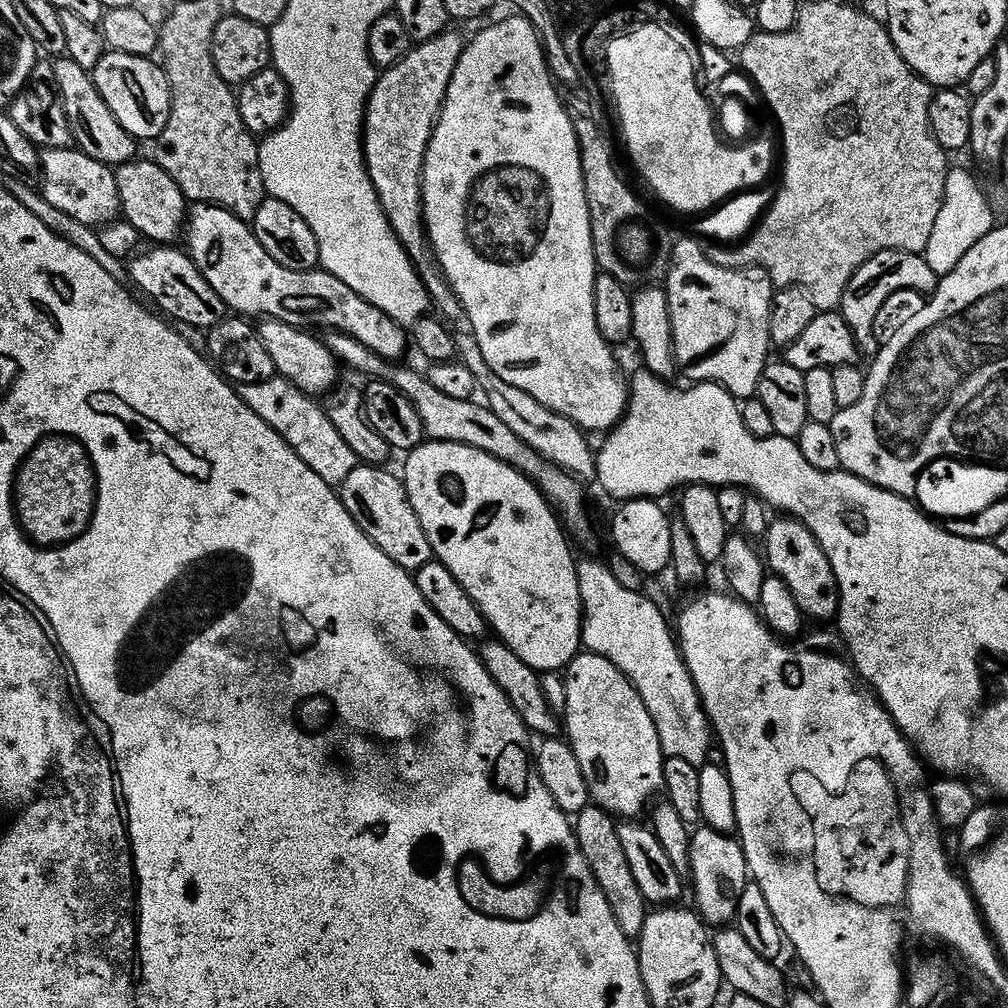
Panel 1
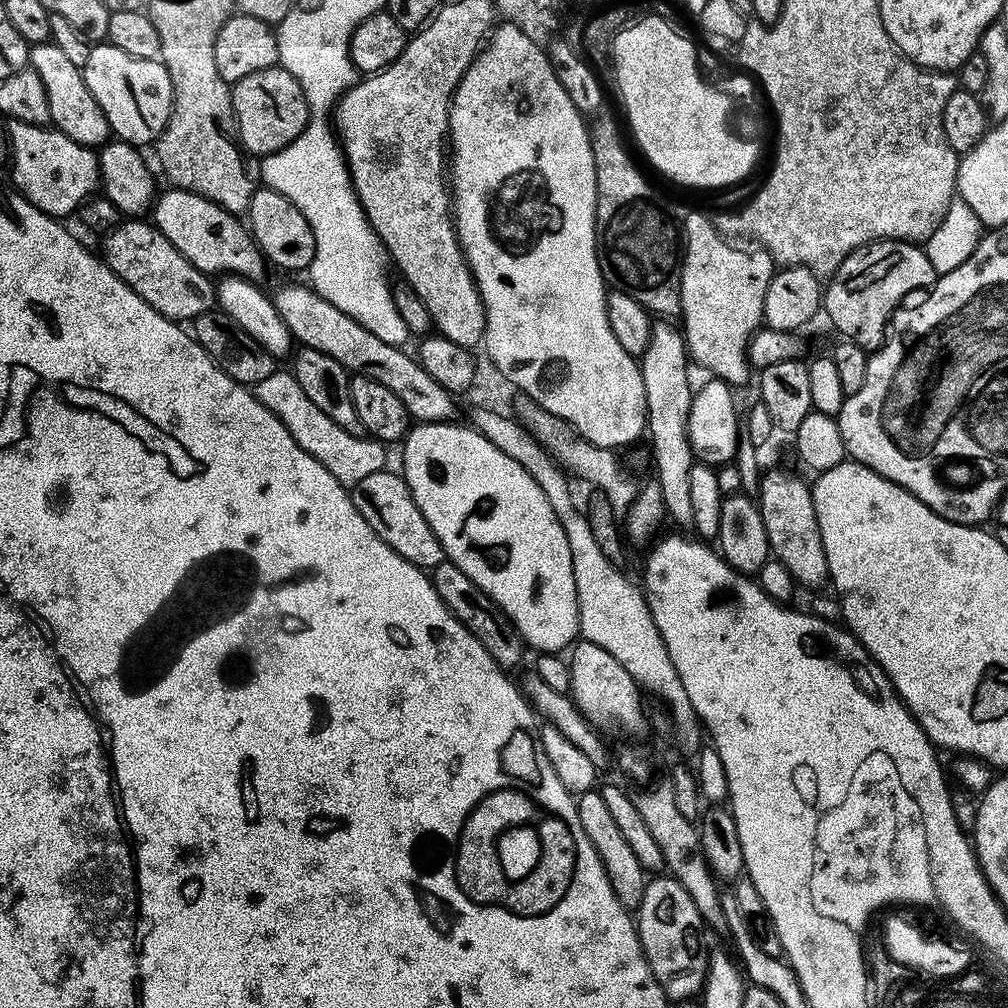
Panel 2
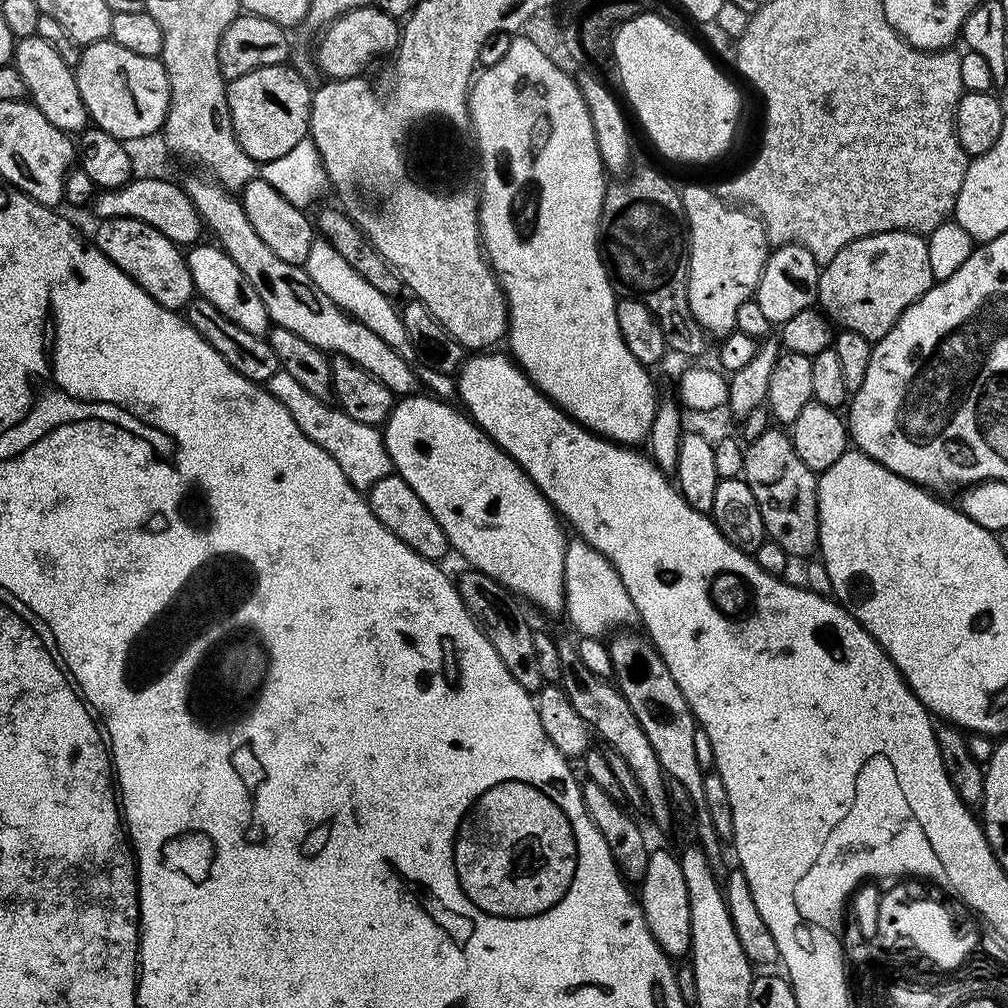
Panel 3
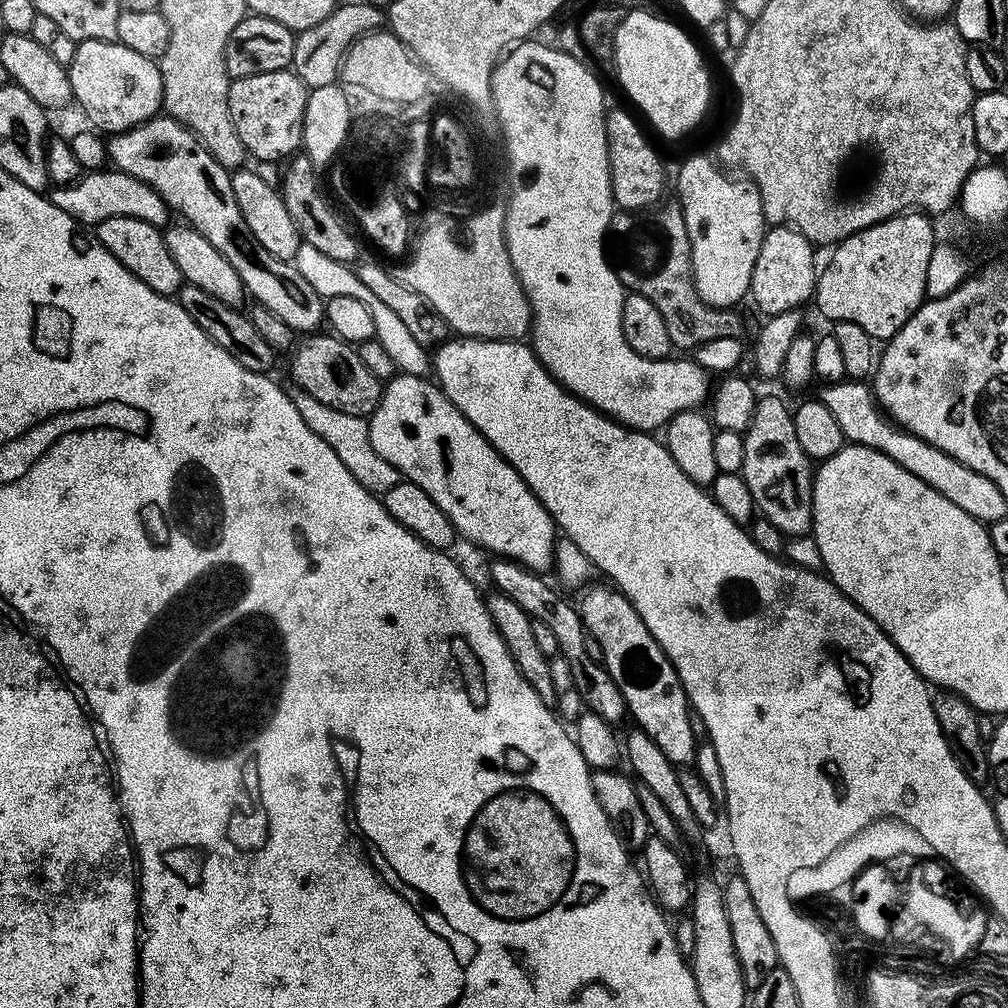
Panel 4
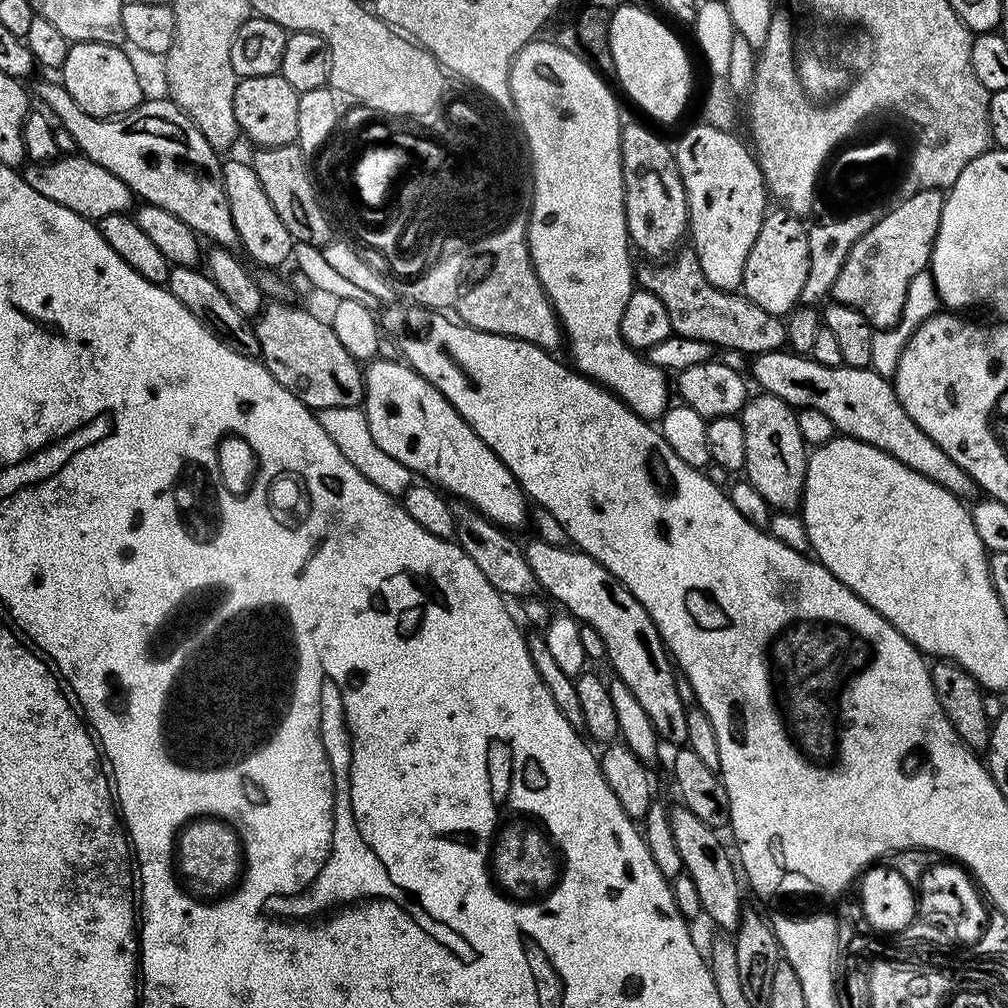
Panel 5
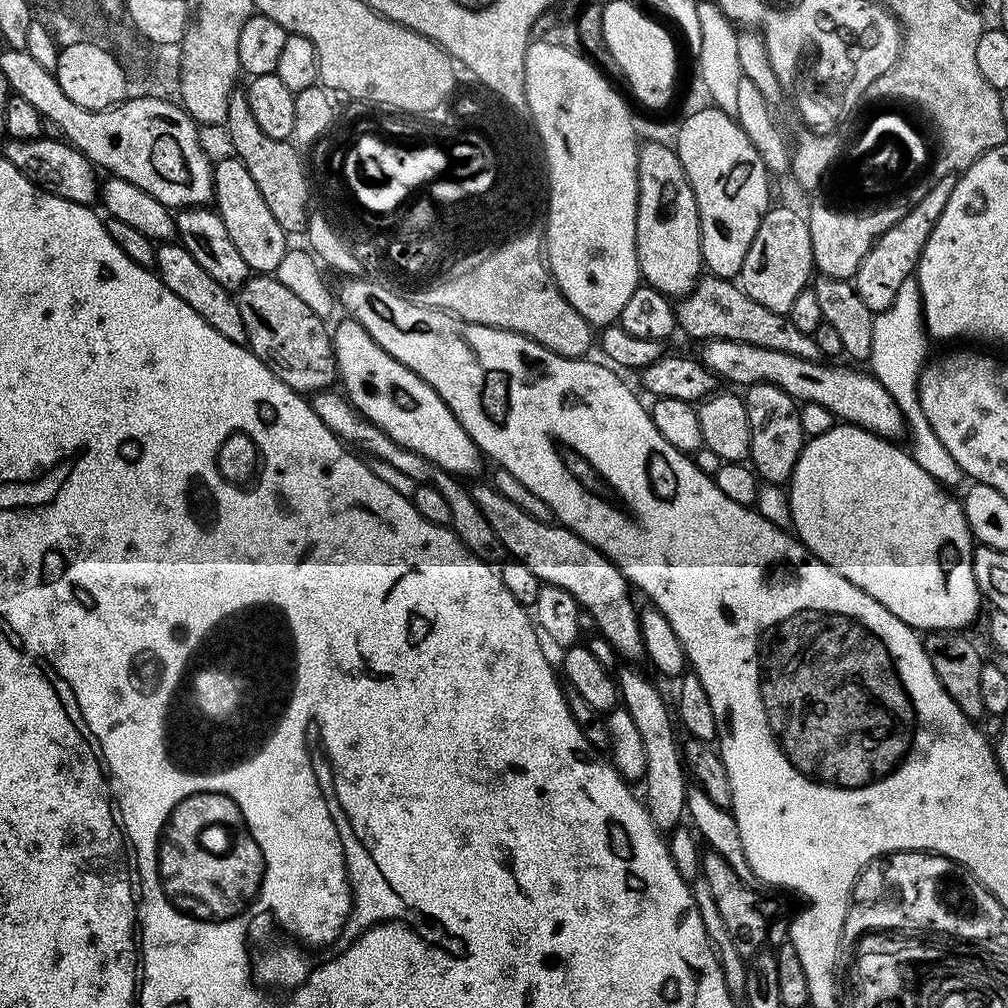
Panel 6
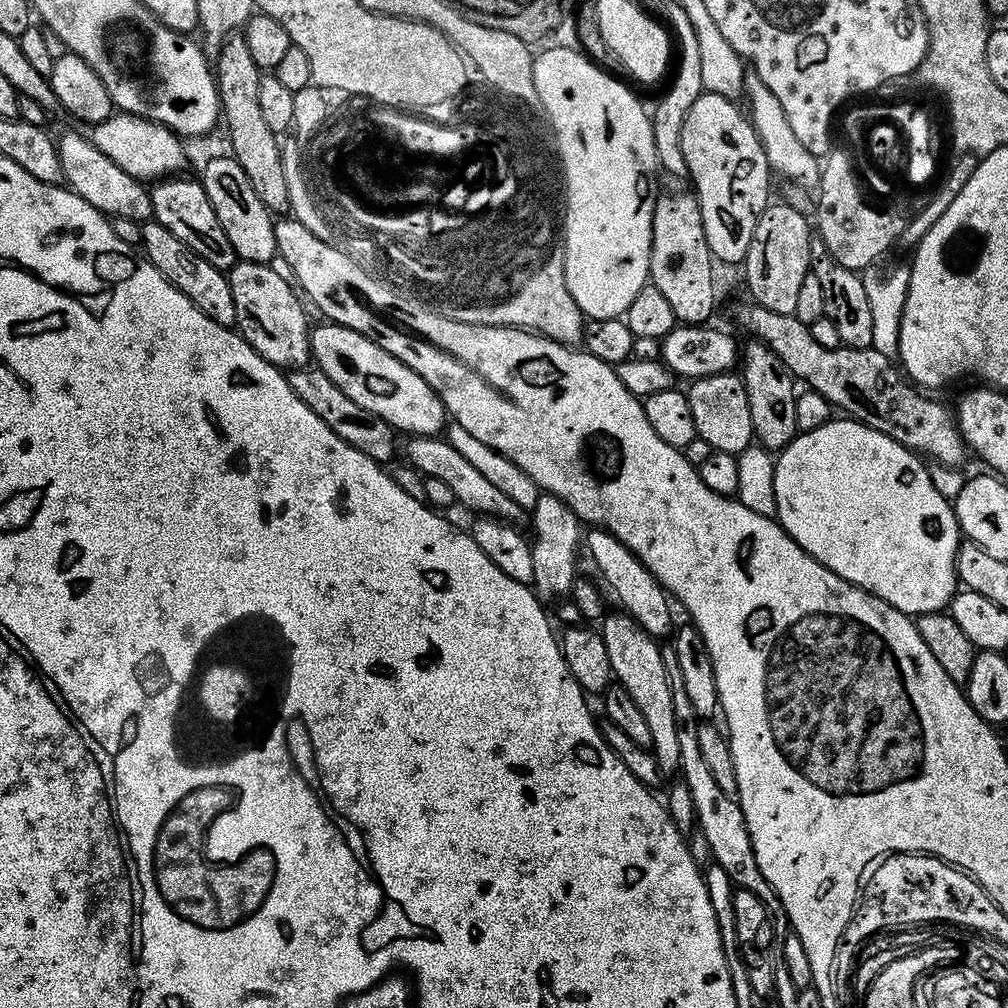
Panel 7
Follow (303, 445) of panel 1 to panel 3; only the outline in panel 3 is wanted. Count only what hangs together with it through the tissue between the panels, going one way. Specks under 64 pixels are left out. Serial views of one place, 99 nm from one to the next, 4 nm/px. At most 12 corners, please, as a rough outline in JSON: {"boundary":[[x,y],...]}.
{"boundary":[[285,372],[266,387],[298,430],[367,490],[393,475],[377,425]]}

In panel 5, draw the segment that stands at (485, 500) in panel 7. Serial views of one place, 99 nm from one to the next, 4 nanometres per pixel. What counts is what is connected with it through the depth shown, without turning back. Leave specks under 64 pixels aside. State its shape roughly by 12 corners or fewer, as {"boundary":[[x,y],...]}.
{"boundary":[[532,538],[541,589],[594,626],[659,739],[683,745],[678,672],[642,602],[575,547]]}

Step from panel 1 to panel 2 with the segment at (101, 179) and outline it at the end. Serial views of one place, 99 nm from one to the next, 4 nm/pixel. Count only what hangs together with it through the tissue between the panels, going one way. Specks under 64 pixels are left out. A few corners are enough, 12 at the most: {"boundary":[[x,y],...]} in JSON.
{"boundary":[[8,120],[17,192],[73,215],[99,158],[58,129]]}

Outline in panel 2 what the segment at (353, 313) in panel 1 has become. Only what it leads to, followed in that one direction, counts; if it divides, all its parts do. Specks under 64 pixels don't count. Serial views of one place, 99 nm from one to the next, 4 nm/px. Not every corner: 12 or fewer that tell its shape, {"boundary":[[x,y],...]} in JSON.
{"boundary":[[175,186],[150,220],[196,269],[259,281],[266,261],[233,213]]}

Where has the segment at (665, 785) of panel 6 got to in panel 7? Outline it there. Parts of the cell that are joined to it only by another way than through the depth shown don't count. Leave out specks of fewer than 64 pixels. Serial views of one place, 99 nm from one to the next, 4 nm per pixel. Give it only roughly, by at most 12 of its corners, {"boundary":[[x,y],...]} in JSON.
{"boundary":[[623,610],[602,635],[615,683],[646,718],[661,773],[680,766],[661,645]]}

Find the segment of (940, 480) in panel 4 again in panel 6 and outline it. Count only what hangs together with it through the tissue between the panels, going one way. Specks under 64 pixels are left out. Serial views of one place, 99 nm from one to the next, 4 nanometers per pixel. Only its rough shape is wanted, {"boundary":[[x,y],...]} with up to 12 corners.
{"boundary":[[704,342],[732,384],[778,384],[797,402],[893,442],[898,402],[871,374],[762,346]]}

